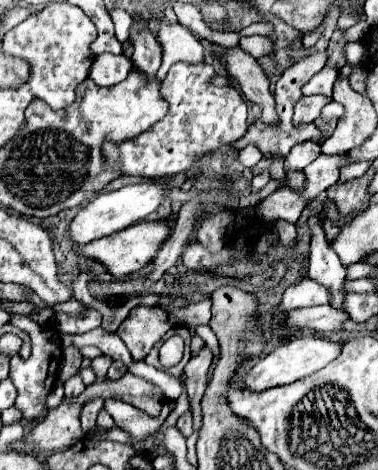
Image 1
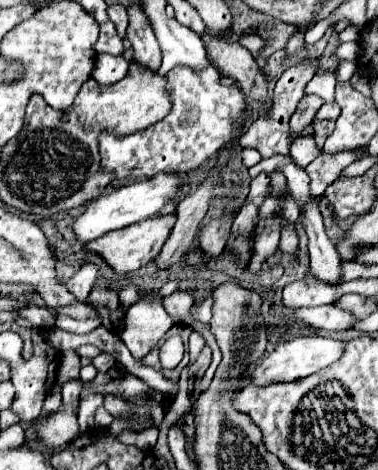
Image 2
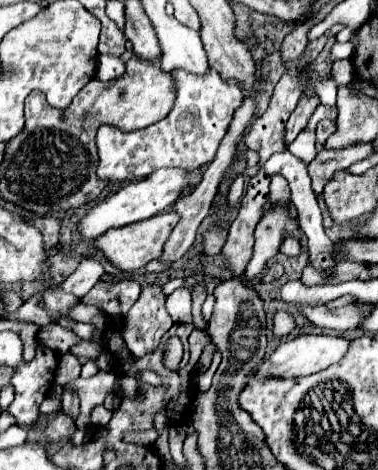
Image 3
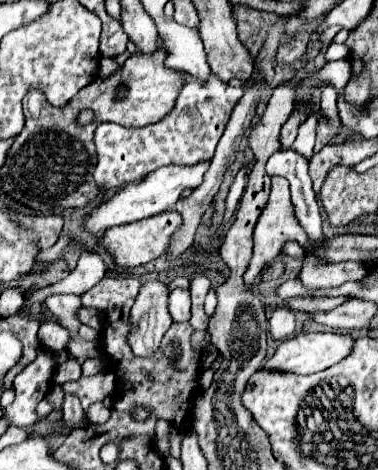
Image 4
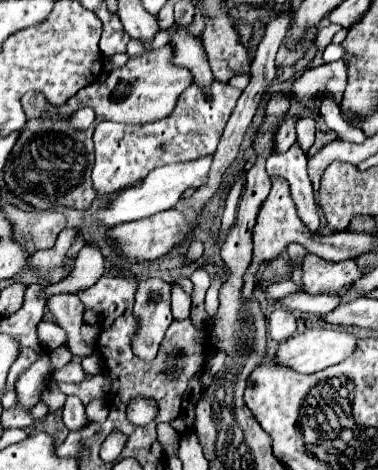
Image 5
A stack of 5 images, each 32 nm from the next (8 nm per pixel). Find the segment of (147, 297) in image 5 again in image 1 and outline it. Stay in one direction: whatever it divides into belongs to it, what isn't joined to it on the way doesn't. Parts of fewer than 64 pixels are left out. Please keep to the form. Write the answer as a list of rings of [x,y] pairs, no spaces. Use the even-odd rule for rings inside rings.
[[[136,306],[118,328],[118,336],[126,344],[134,362],[146,358],[150,348],[170,330],[168,314],[158,306]]]

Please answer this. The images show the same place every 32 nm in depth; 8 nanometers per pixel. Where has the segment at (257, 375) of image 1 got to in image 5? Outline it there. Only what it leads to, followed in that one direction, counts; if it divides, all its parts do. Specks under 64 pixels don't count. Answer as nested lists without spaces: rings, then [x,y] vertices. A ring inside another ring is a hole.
[[[314,328],[314,330],[306,330],[302,334],[296,334],[296,336],[288,338],[286,342],[280,342],[278,352],[272,358],[272,362],[292,368],[294,372],[300,372],[300,374],[314,374],[314,372],[320,372],[320,370],[334,366],[334,364],[342,362],[344,358],[348,358],[354,352],[356,342],[358,342],[358,338],[354,338],[348,332],[342,332],[336,328]]]

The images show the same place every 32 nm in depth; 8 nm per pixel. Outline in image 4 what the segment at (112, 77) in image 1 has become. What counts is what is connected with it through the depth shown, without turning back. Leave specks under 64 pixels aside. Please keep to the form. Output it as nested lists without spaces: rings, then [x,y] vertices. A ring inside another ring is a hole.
[[[102,56],[102,58],[100,58],[98,76],[100,76],[100,78],[110,78],[112,74],[120,72],[120,68],[122,68],[122,64],[118,64],[116,58],[106,58],[106,56]]]

